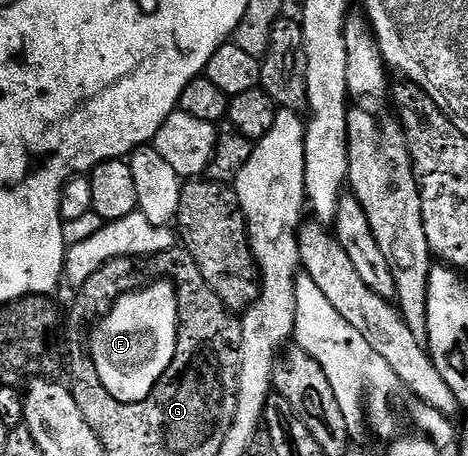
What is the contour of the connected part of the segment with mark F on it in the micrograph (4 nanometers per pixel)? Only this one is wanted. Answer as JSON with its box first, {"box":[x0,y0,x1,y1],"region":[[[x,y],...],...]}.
{"box":[88,279,178,403],"region":[[[154,279],[124,294],[93,326],[88,352],[100,383],[120,403],[140,403],[148,399],[176,355],[178,293],[173,282]]]}

